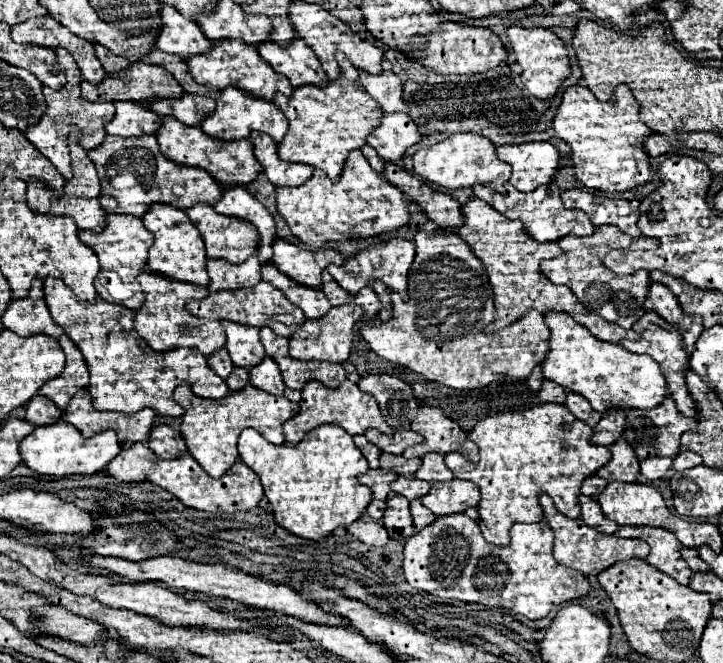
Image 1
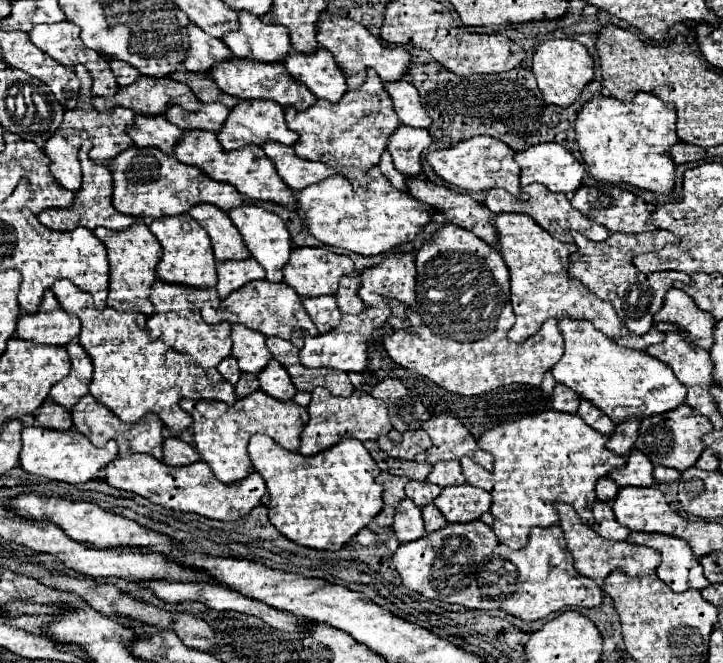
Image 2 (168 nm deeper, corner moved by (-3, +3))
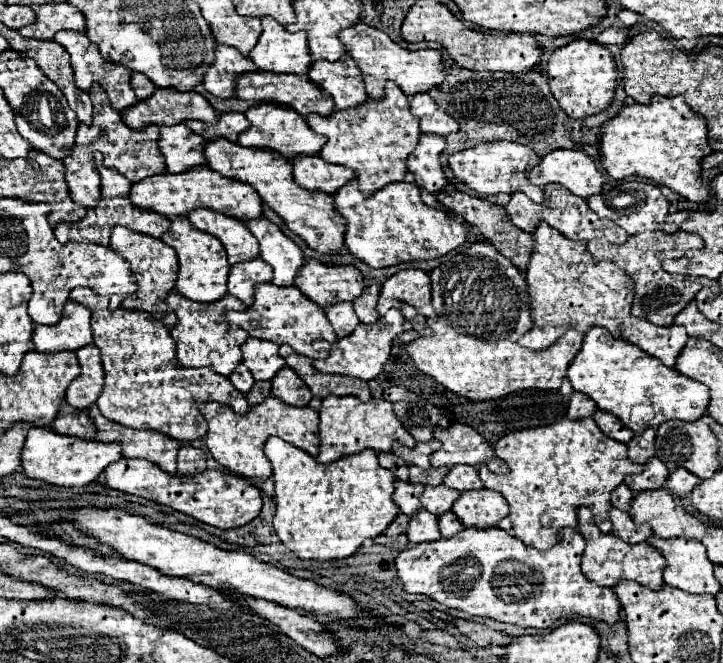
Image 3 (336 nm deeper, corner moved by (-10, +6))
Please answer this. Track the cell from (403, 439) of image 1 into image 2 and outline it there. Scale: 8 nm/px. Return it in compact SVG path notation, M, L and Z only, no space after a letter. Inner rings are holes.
M415 429L415 431L405 431L401 443L393 443L391 439L387 439L385 435L381 435L377 439L381 451L385 451L387 455L395 457L395 459L413 459L417 453L427 451L431 447L431 439L423 429Z

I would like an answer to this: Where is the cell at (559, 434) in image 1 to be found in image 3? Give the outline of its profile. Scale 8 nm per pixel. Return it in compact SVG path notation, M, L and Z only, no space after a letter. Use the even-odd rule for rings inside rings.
M562 418L550 426L538 426L538 428L528 428L522 432L510 432L506 434L496 446L494 452L498 458L506 462L510 468L508 474L498 476L488 472L488 468L480 466L480 478L486 488L500 492L508 504L510 504L510 520L514 524L512 534L518 536L526 546L534 546L538 550L548 550L556 544L560 528L576 528L578 526L578 508L586 506L592 510L598 528L604 534L612 532L612 522L610 522L610 494L612 490L624 482L628 474L640 474L642 466L632 464L628 460L628 448L626 444L620 444L616 440L610 440L600 432L594 420L568 420Z

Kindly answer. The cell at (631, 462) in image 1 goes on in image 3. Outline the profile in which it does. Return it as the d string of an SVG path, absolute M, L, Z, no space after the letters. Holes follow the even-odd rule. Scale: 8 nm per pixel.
M652 458L644 466L644 472L642 474L626 476L624 484L630 490L636 490L636 492L642 492L642 490L658 490L658 488L664 486L664 482L668 480L668 476L670 476L670 470L666 468L666 464L662 464L658 458Z

